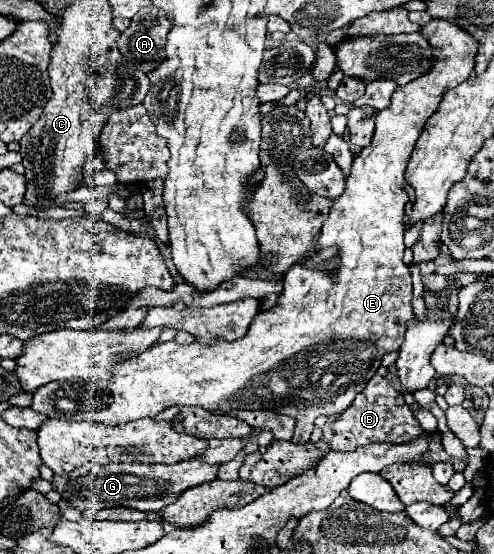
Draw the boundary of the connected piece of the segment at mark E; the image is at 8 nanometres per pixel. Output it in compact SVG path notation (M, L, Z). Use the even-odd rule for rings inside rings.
M431 19L421 27L421 35L433 47L433 67L427 75L401 85L391 97L391 105L377 113L377 127L371 141L371 147L363 149L351 167L347 187L339 199L333 199L331 213L323 223L319 243L323 247L337 245L341 251L339 267L335 275L327 271L311 271L303 265L291 267L283 277L283 293L273 309L257 315L255 323L245 337L233 343L215 343L215 345L177 345L175 341L163 345L151 345L139 357L133 357L125 363L117 363L111 369L111 377L105 381L55 381L43 385L35 391L31 407L37 413L59 419L75 419L87 423L105 423L121 425L137 421L143 417L155 417L167 407L201 407L213 415L225 415L235 409L265 409L297 419L297 433L301 433L303 443L309 441L313 431L313 421L319 415L337 415L351 407L357 393L363 391L367 381L375 375L381 365L381 357L389 351L397 351L403 343L403 331L413 319L413 283L409 267L403 263L403 215L407 193L403 191L405 167L411 151L427 123L427 119L439 107L447 89L463 83L475 67L477 41L467 35L467 31L445 19Z

